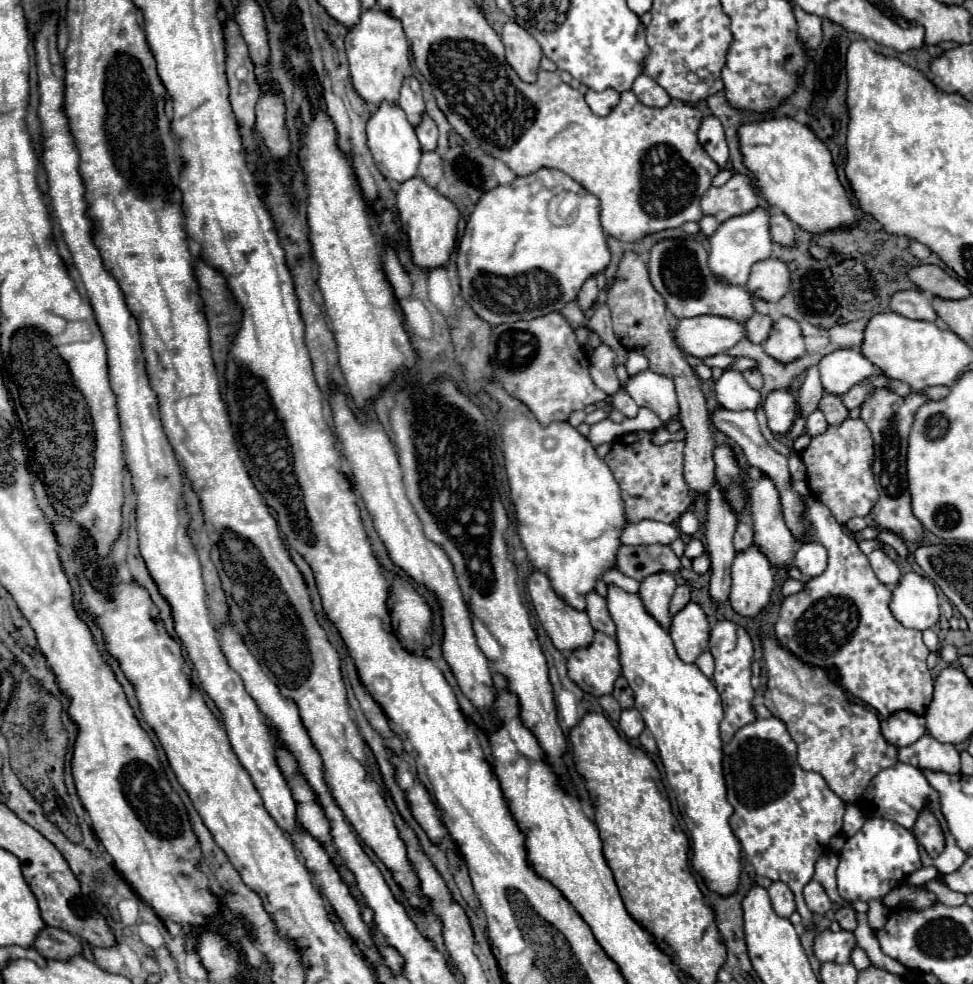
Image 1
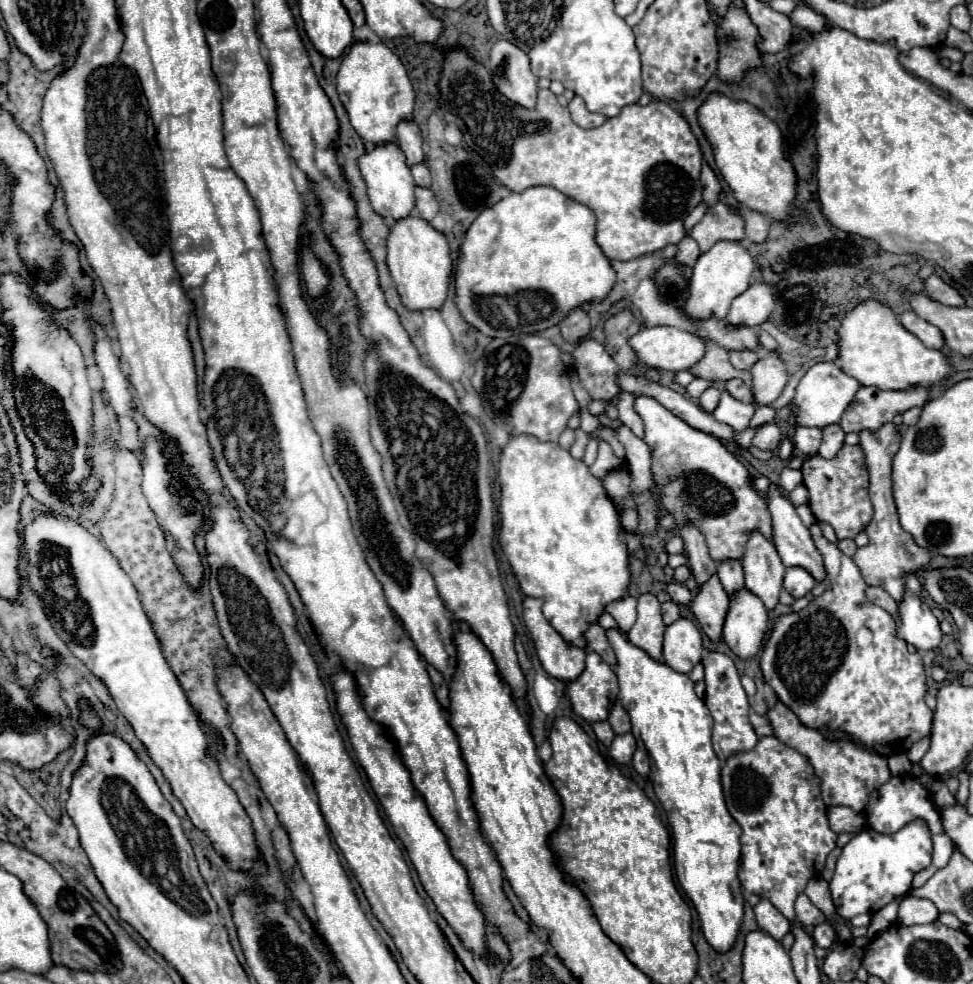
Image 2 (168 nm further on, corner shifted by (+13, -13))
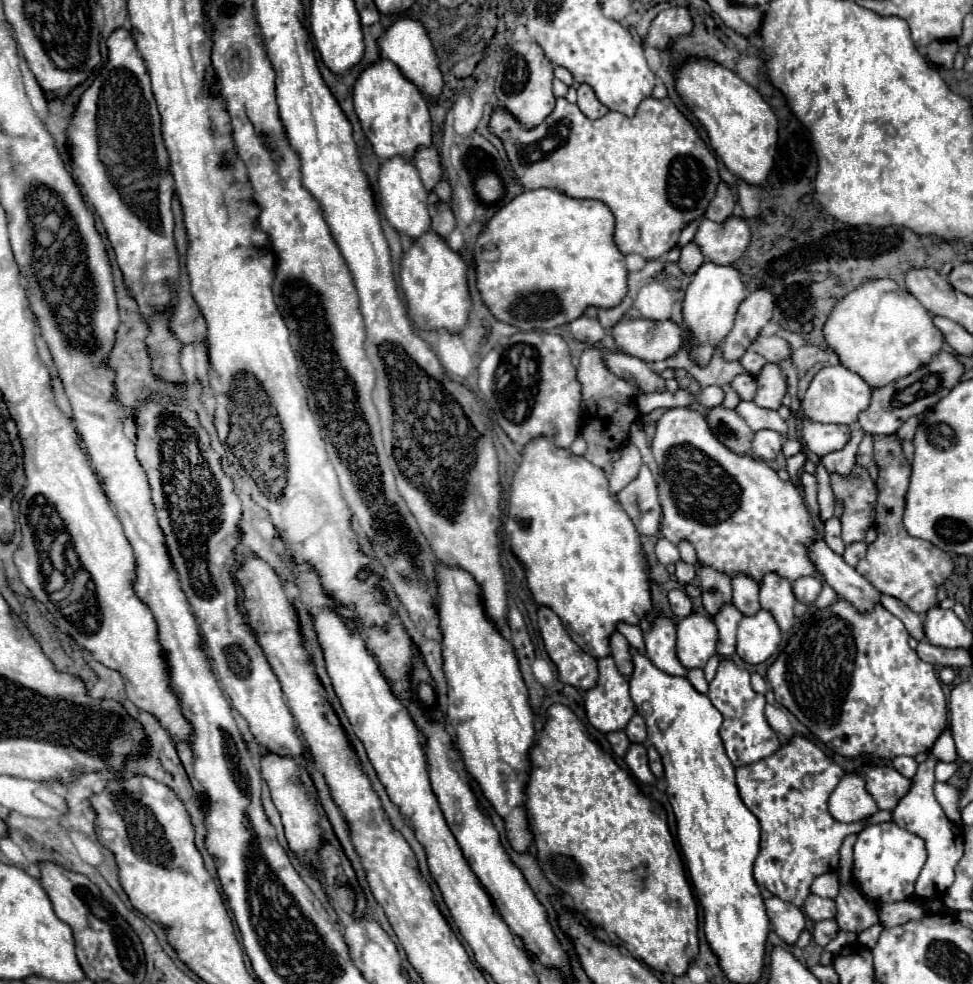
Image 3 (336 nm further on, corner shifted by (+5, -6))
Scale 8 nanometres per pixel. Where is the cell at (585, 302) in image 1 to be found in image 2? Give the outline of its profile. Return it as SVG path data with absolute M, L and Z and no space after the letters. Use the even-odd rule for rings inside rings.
M575 308L561 324L561 334L563 338L569 342L569 344L577 344L581 342L585 336L589 336L591 332L591 324L589 324L589 316L581 310L581 308Z

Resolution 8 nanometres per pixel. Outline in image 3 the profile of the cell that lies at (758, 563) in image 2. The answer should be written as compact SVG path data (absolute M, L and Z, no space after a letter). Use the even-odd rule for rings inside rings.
M767 573L761 579L759 587L761 607L771 611L781 631L787 631L793 627L795 615L793 615L793 603L795 595L791 589L791 583L785 577L779 577L777 573Z

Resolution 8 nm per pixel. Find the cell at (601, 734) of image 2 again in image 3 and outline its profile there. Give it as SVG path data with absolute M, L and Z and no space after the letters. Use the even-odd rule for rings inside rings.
M625 731L609 733L609 735L607 735L607 739L609 739L609 743L611 743L613 751L615 751L619 757L623 757L623 755L625 755L625 751L627 751L627 747L629 747L629 737L625 735Z

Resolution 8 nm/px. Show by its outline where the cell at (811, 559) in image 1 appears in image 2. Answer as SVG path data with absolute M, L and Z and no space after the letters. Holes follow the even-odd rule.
M789 568L787 574L785 574L785 582L783 582L783 588L793 596L793 598L803 598L807 596L815 586L815 580L813 576L803 570L803 568Z

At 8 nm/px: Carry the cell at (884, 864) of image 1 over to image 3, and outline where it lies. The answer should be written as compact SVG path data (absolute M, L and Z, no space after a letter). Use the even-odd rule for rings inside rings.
M893 821L869 825L857 835L853 851L853 881L859 885L859 891L877 905L891 901L905 901L915 895L915 881L919 869L927 861L927 849L921 837L907 833L907 829L897 827Z

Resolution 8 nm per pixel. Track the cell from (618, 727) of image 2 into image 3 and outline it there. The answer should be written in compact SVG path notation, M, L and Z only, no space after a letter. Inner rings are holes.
M635 713L631 717L631 721L627 723L627 729L625 729L627 737L633 741L633 743L645 743L645 737L647 737L647 727L645 727L645 719Z

